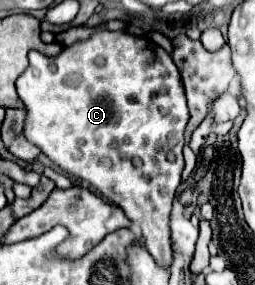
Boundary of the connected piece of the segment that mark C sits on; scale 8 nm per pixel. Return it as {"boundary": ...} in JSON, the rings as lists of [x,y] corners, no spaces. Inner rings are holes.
{"boundary":[[[99,30],[95,32],[89,40],[85,42],[77,42],[73,46],[67,46],[59,56],[43,56],[41,52],[31,50],[29,52],[29,68],[17,78],[17,94],[25,104],[27,110],[27,120],[25,120],[25,136],[29,142],[33,142],[35,146],[41,148],[43,154],[47,154],[57,166],[61,166],[61,170],[75,174],[87,182],[91,182],[107,200],[111,200],[113,204],[121,206],[125,216],[129,218],[131,224],[129,229],[135,236],[145,238],[145,248],[149,250],[149,254],[155,258],[155,262],[163,268],[171,268],[173,264],[173,244],[171,244],[171,230],[169,230],[169,216],[171,216],[171,206],[175,200],[175,192],[177,186],[181,182],[181,172],[183,172],[183,146],[185,146],[185,126],[189,122],[189,108],[187,108],[187,100],[185,100],[185,90],[181,84],[181,74],[177,70],[177,66],[173,64],[171,56],[157,46],[153,40],[149,38],[137,38],[137,36],[129,36],[127,32],[109,32],[109,30]]]}

